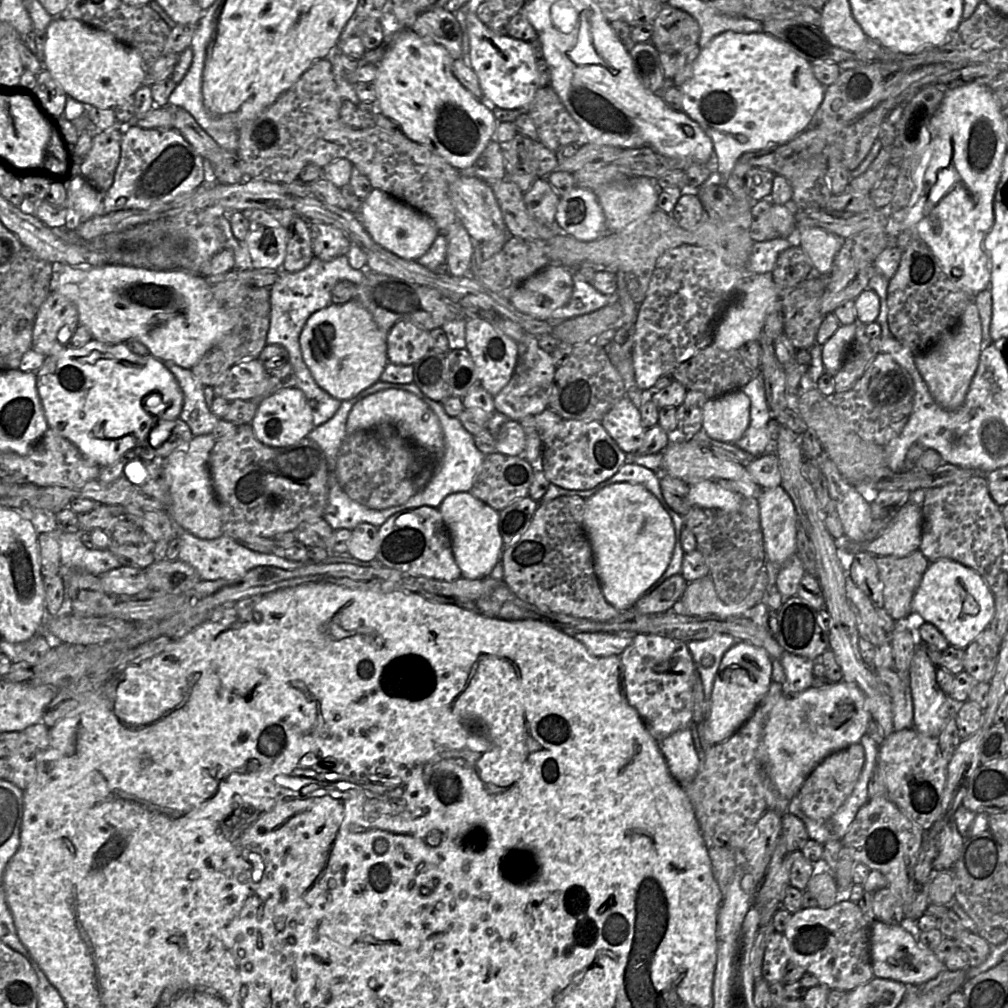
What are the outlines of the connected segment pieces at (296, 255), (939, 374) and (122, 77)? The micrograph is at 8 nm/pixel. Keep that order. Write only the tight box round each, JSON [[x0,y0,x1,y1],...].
[[282,217,313,273],[914,302,982,411],[43,17,146,108]]

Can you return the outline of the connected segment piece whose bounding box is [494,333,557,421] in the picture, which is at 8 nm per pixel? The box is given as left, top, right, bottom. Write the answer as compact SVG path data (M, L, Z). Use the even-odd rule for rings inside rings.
M525 333L518 343L518 357L513 375L507 385L494 396L495 411L514 421L543 412L549 407L549 396L556 369L551 354L539 346L538 337Z

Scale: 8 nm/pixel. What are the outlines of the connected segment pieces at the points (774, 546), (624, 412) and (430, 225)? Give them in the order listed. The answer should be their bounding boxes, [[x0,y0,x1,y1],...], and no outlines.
[[759,486,798,566],[600,396,647,455],[359,189,440,261]]

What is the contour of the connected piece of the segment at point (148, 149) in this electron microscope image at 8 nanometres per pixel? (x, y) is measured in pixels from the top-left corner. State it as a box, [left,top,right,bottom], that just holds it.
[103,125,210,214]

